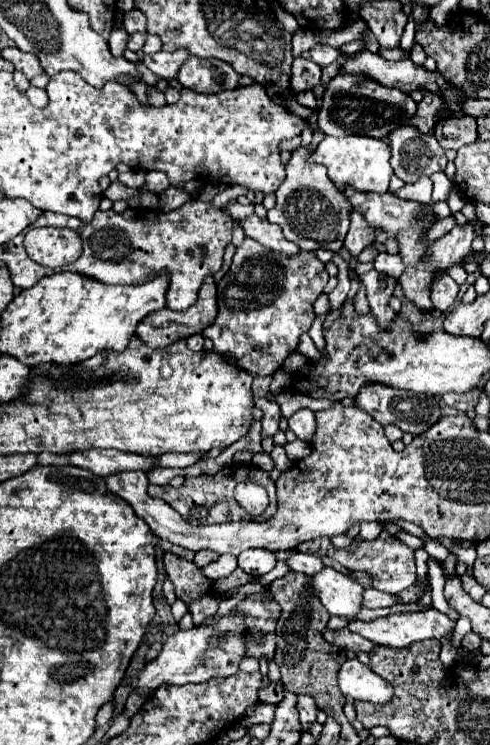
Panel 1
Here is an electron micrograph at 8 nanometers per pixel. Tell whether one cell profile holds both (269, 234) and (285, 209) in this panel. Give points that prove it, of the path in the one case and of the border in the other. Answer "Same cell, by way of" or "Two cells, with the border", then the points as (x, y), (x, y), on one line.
Two cells, with the border (267, 218), (269, 223), (274, 223), (281, 227), (285, 239), (298, 245), (300, 250)

